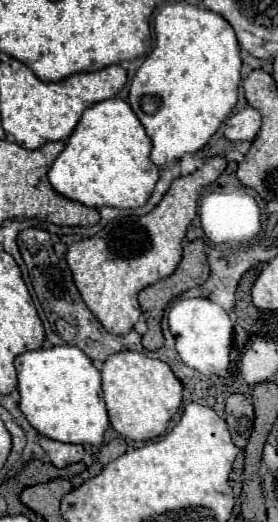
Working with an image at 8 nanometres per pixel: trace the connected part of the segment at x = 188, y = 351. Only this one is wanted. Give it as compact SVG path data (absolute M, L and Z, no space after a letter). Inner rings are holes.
M208 298L176 300L168 312L168 326L170 326L172 336L176 338L176 350L184 364L188 364L190 368L194 368L206 376L218 374L228 368L234 326L220 304L216 304Z

